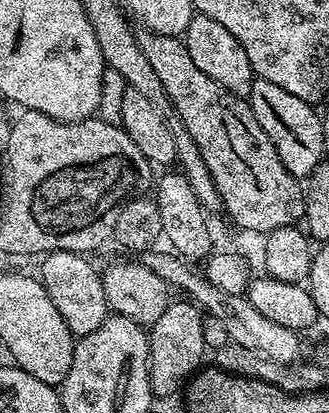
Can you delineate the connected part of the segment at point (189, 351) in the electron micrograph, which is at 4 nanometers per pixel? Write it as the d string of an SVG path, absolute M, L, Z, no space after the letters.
M191 301L169 302L166 313L150 325L148 331L148 372L153 396L172 395L181 390L201 366L200 358L206 354L204 346L204 315L201 308Z

